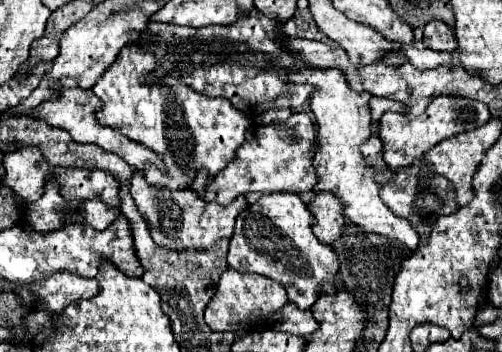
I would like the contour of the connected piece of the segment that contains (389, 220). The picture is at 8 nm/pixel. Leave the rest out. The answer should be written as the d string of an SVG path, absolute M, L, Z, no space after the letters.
M297 63L293 77L295 81L305 81L315 87L315 91L311 93L311 111L315 113L317 125L319 125L317 129L319 147L313 157L313 165L319 177L315 191L319 189L333 191L335 195L341 197L343 213L351 223L359 225L367 233L379 233L389 241L397 241L405 245L409 253L413 253L419 245L419 235L415 227L407 219L391 213L391 209L381 201L379 191L383 189L383 185L375 181L375 175L373 175L375 169L371 165L369 167L365 165L365 157L361 153L361 145L367 143L369 137L373 135L373 121L371 121L371 107L369 107L369 101L373 95L353 91L347 85L341 69L311 69Z

